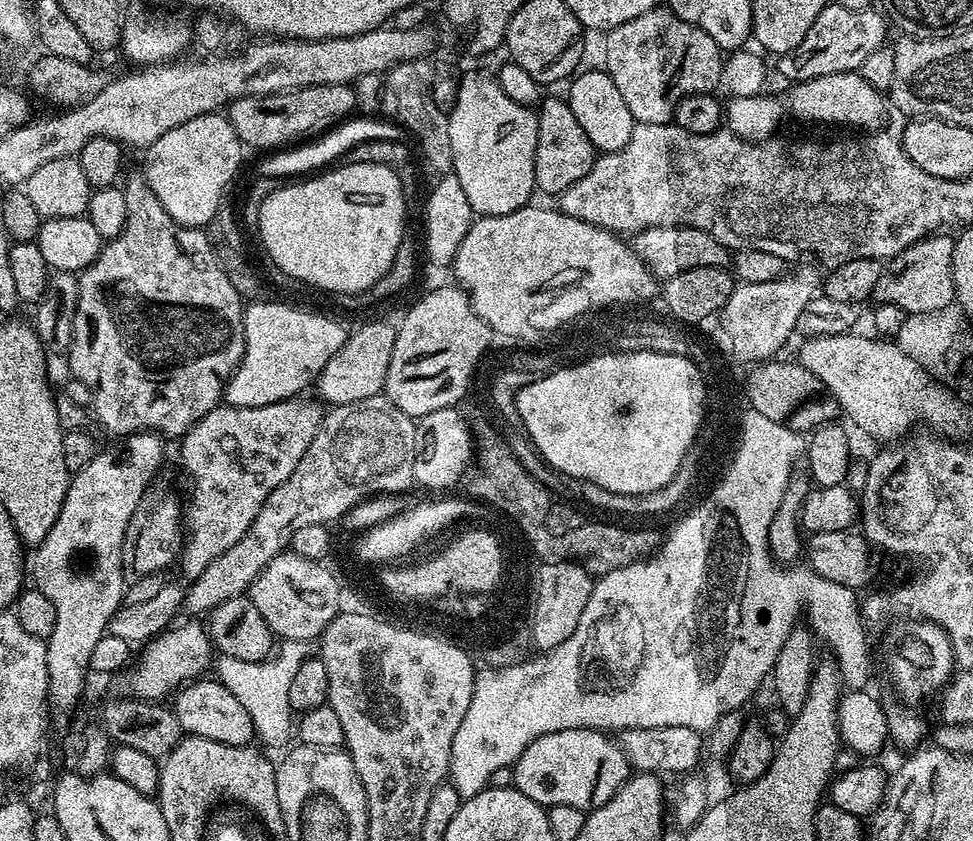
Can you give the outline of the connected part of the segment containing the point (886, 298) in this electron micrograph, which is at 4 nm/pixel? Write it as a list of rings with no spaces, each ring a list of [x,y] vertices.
[[[929,234],[887,261],[886,270],[878,278],[878,286],[874,286],[871,299],[876,304],[902,306],[902,310],[909,314],[940,311],[956,299],[953,258],[953,237],[948,237],[948,234]]]

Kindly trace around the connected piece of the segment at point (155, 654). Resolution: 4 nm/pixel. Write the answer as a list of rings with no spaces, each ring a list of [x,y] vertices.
[[[203,623],[201,625],[179,624],[169,627],[143,645],[141,652],[144,653],[141,654],[140,661],[138,656],[135,663],[127,669],[128,688],[132,691],[129,693],[133,697],[141,700],[163,701],[165,699],[163,696],[171,697],[185,684],[203,677],[208,667],[210,669],[213,667],[214,645],[207,627]]]

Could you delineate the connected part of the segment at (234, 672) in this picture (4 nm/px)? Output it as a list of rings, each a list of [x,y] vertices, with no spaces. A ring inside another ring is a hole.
[[[283,640],[271,656],[258,663],[229,656],[223,656],[217,661],[216,674],[220,683],[249,711],[257,739],[268,746],[282,750],[293,743],[296,718],[289,704],[291,682],[302,662],[309,659],[313,652],[313,645],[307,640]]]

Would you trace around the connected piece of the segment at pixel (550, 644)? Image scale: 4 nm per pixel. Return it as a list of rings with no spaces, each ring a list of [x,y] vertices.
[[[570,559],[541,563],[534,576],[534,587],[541,595],[540,604],[530,610],[531,643],[544,648],[543,650],[551,650],[566,642],[566,638],[574,634],[574,626],[578,626],[578,618],[582,618],[582,610],[586,610],[586,602],[590,602],[593,583],[594,576],[582,565]]]

